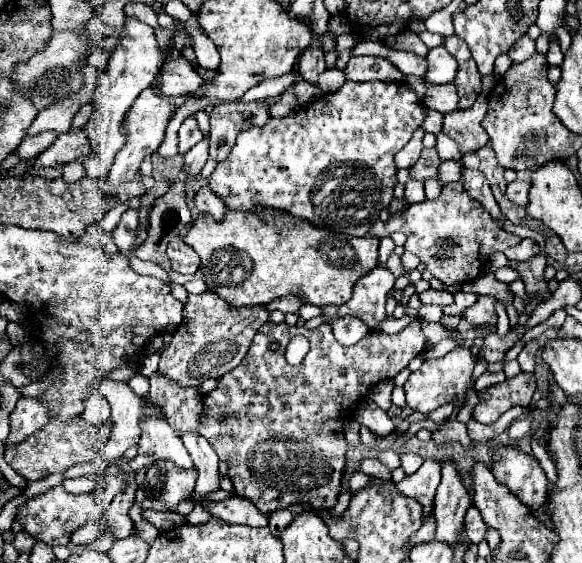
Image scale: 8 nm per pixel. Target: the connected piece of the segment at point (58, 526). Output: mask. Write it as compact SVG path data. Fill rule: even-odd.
M56 486L52 490L48 490L46 494L34 496L30 498L24 506L20 506L16 520L20 520L24 524L24 530L32 536L36 536L38 540L46 542L48 546L58 546L58 544L68 544L72 532L80 526L84 526L86 522L92 522L100 516L100 508L96 506L92 494L68 494L64 492L62 486Z

